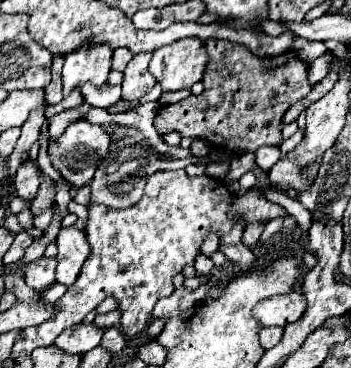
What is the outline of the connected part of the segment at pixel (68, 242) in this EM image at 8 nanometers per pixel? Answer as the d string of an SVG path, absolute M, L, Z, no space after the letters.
M62 228L58 238L58 268L56 280L64 286L72 286L80 274L84 260L90 254L90 244L86 242L86 232L80 228Z

